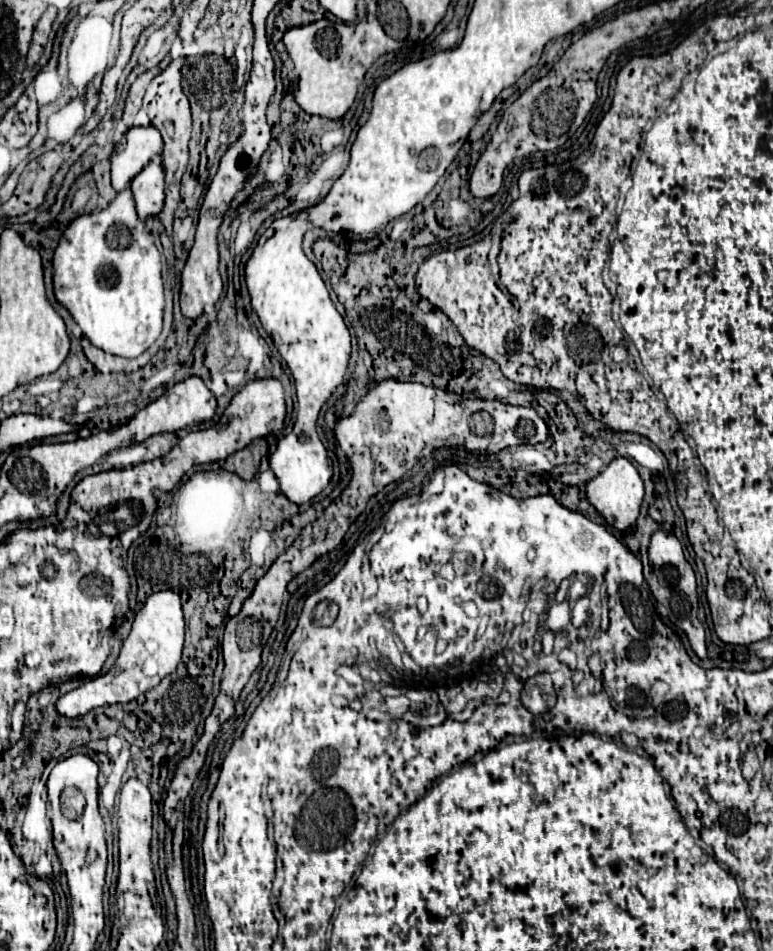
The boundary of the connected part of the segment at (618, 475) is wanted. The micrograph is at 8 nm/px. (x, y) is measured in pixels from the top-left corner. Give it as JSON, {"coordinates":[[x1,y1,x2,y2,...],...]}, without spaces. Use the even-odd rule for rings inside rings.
{"coordinates":[[614,458,596,478,586,484,588,502,618,530,630,528,640,512,640,504,644,498,644,482,628,458]]}

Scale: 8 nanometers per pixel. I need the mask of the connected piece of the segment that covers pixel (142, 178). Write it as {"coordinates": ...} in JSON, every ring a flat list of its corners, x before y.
{"coordinates":[[150,162,130,184,134,200,136,200,136,210,140,220,146,220,150,216,156,216,162,212,164,204,164,170,158,162]]}

